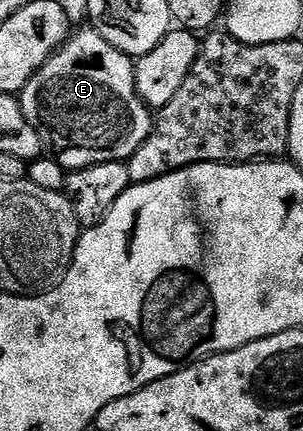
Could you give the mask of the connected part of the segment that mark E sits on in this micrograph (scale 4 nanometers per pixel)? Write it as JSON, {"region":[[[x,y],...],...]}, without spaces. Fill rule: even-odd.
{"region":[[[86,27],[72,34],[61,48],[56,49],[35,71],[35,75],[21,88],[19,94],[21,110],[35,127],[35,135],[39,135],[42,146],[51,151],[54,161],[58,161],[66,169],[86,169],[99,163],[128,162],[130,157],[143,147],[147,135],[153,129],[154,114],[137,93],[135,87],[135,61],[119,52],[107,39],[97,34],[96,29]]]}

